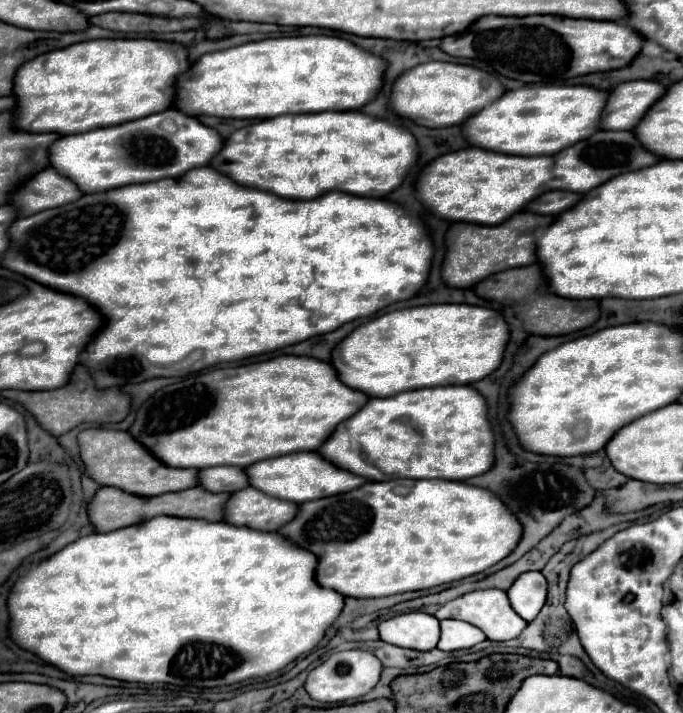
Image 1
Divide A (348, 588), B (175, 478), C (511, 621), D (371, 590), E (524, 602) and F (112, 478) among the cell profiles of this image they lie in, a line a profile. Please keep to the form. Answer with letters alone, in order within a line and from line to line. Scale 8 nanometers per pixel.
A D
B F
C
E

